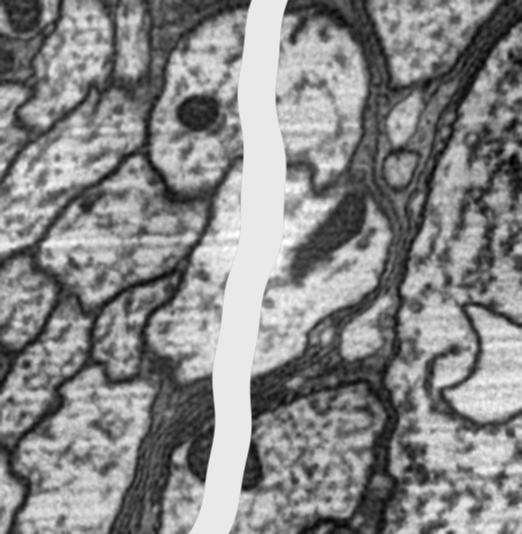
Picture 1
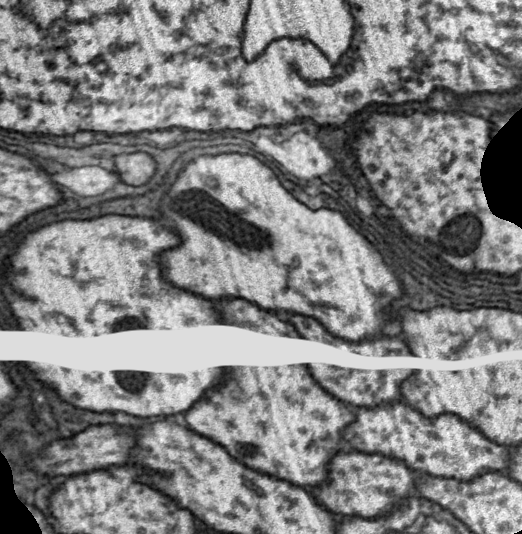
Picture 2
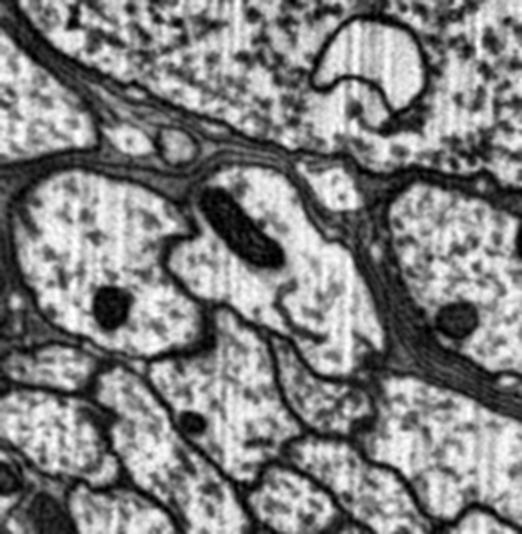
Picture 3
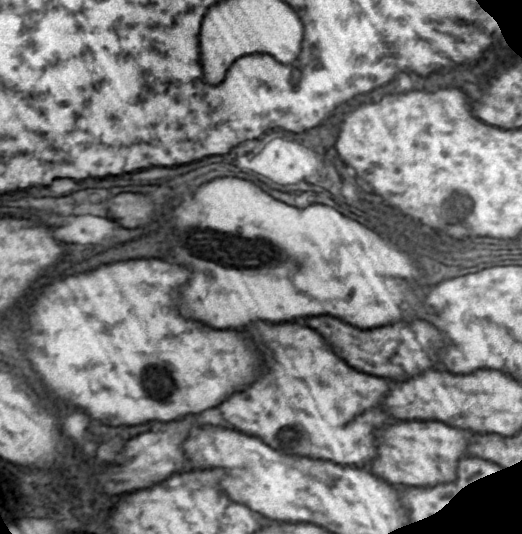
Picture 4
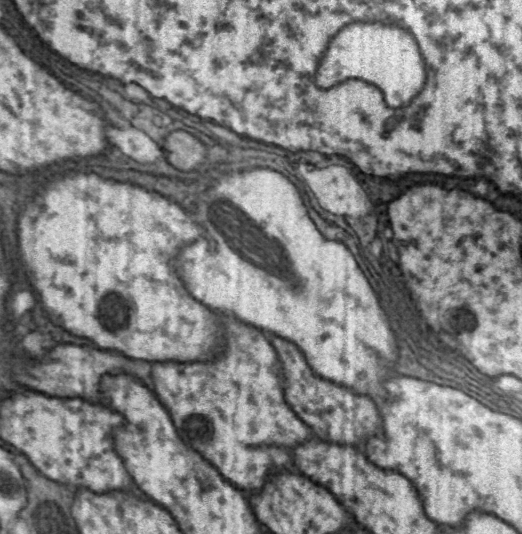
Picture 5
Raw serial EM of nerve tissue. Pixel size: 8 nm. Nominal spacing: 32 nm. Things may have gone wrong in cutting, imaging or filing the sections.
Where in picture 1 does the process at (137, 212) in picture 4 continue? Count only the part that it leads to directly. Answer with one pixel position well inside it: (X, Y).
(397, 170)

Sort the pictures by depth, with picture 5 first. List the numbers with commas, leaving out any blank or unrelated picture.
5, 4, 3, 2, 1

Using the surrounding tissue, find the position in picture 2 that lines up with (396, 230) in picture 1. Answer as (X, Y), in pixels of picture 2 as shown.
(191, 151)

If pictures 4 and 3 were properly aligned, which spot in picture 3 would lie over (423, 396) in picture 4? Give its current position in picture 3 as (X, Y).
(330, 462)

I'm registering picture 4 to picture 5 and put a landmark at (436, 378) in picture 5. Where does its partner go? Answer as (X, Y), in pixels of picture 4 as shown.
(468, 268)

